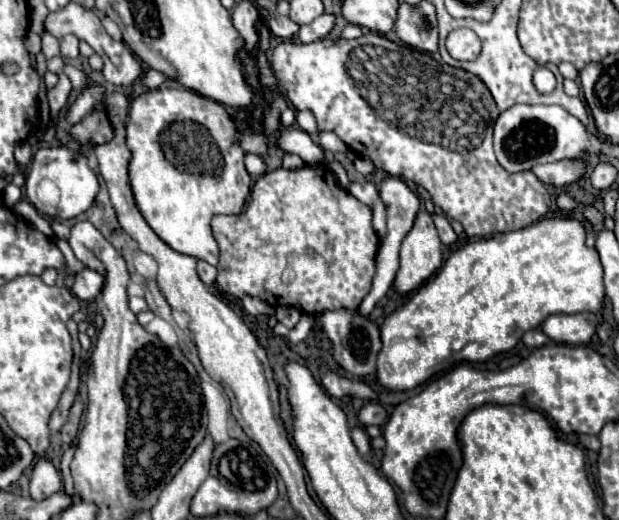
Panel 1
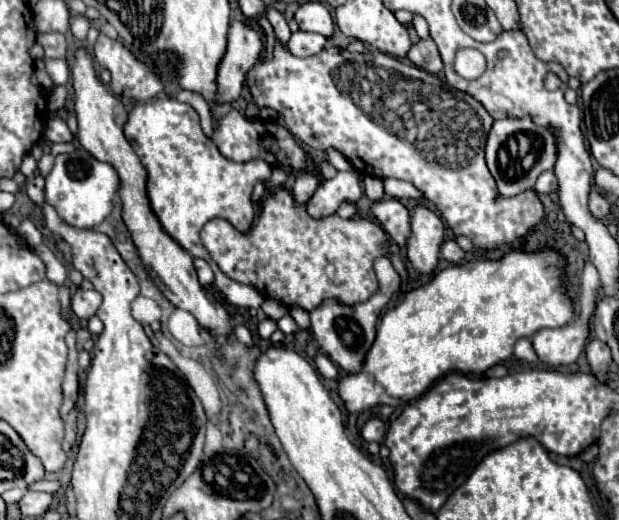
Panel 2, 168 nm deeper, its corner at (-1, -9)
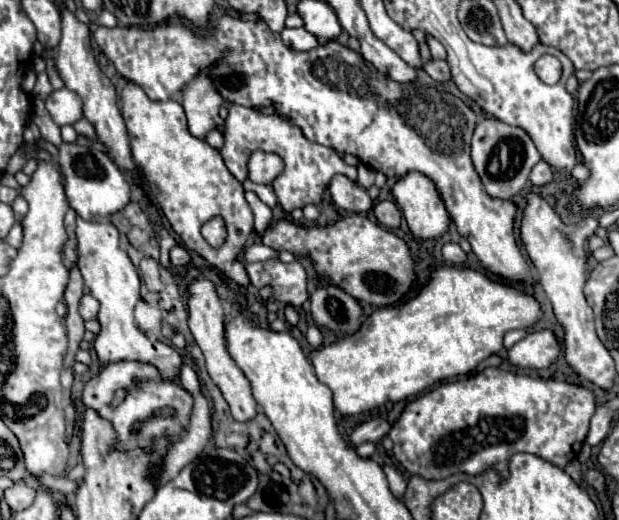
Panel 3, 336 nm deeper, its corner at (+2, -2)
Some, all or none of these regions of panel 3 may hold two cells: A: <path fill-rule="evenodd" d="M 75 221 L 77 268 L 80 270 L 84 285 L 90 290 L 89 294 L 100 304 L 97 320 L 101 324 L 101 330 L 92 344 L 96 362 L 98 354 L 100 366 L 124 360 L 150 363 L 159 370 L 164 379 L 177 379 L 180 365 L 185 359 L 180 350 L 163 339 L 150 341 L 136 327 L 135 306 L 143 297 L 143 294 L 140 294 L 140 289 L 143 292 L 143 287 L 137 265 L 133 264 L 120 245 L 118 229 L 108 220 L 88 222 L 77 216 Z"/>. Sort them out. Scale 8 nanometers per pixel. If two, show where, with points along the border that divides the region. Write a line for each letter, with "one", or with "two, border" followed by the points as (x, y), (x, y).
A: one

